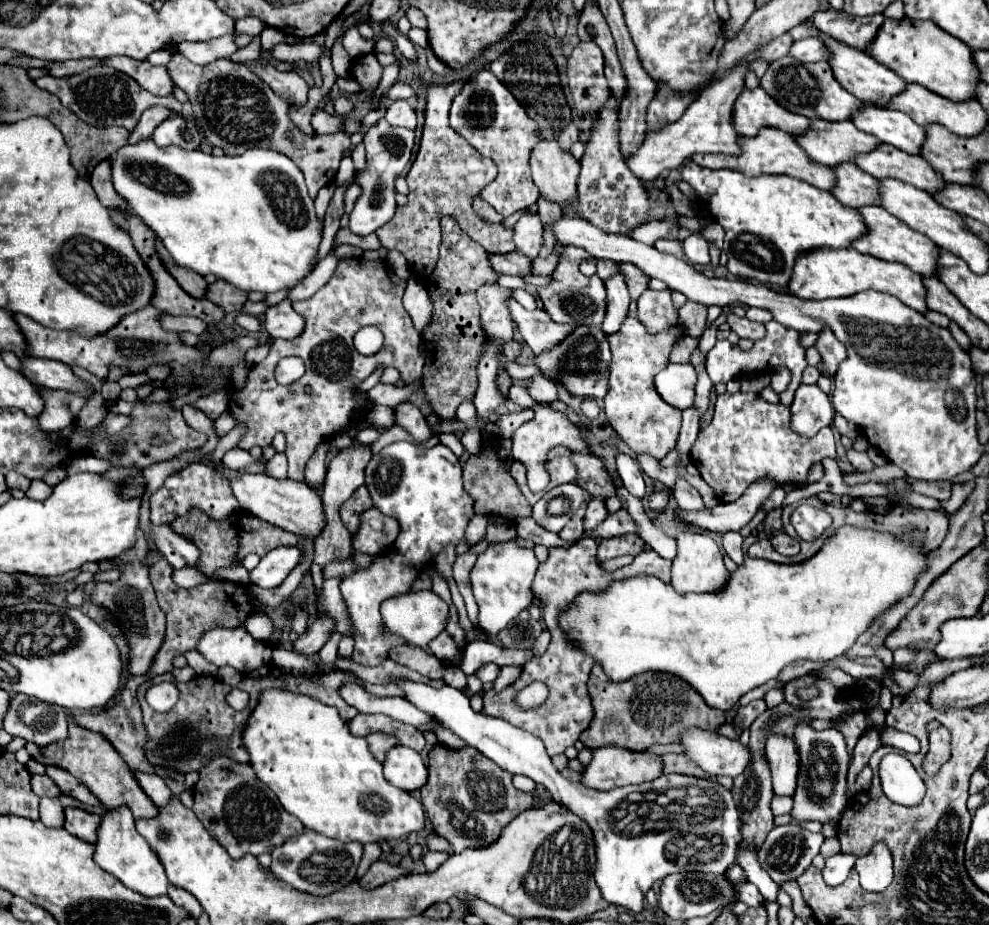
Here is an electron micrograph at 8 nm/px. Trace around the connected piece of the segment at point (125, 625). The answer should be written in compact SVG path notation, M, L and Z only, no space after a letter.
M138 529L136 543L132 549L120 553L120 557L104 559L98 563L100 571L110 571L116 567L120 571L120 579L114 583L96 583L92 589L92 595L90 595L90 601L94 605L100 605L100 607L110 611L114 625L118 625L122 635L126 637L128 647L130 647L128 671L132 675L144 675L148 671L156 651L162 645L164 631L166 631L166 619L164 619L164 613L160 611L160 607L156 603L156 595L154 595L152 583L148 577L148 567L144 563L146 555L148 555L148 541L146 541L144 533Z

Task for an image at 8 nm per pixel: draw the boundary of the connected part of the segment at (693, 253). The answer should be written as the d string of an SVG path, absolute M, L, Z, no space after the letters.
M694 233L688 239L684 239L684 253L688 255L688 259L692 263L700 263L700 265L708 265L710 263L708 243L700 233Z

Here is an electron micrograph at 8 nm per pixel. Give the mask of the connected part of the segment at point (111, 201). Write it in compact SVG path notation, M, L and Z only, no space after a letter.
M108 161L100 163L100 165L94 169L90 181L92 181L92 187L94 187L98 199L100 199L108 209L112 209L112 211L116 209L118 213L120 213L120 209L128 209L128 207L124 205L124 201L116 195L116 191L112 191L112 181L110 181L110 167L108 167Z

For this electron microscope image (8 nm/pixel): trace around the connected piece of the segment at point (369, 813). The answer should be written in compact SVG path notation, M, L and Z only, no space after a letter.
M266 689L260 695L252 715L248 717L242 737L242 743L250 753L250 765L256 777L276 793L282 807L294 817L298 817L306 829L340 839L344 843L374 843L380 837L402 839L412 831L424 829L426 815L422 803L384 779L382 763L372 757L366 739L354 737L350 733L348 723L338 715L336 707L324 705L300 693L284 689Z

